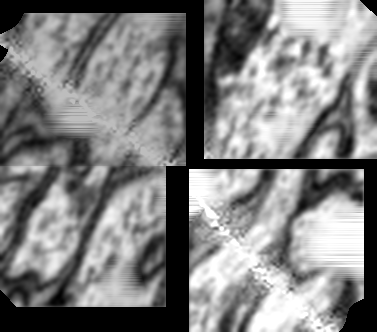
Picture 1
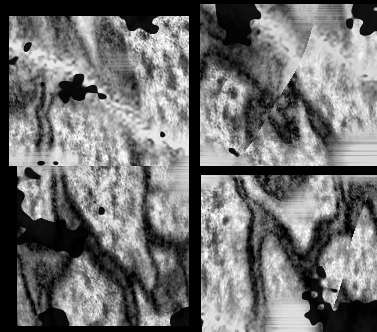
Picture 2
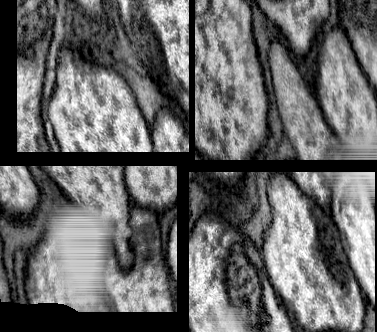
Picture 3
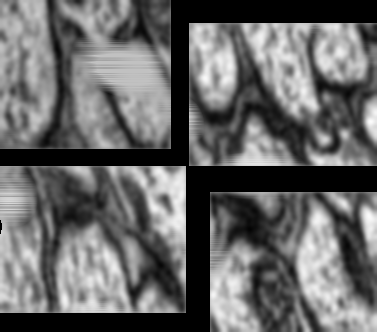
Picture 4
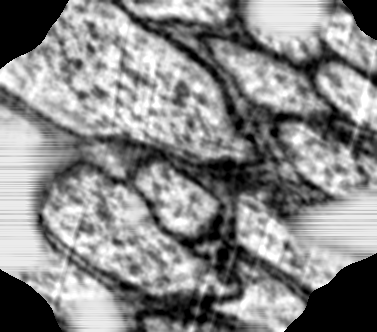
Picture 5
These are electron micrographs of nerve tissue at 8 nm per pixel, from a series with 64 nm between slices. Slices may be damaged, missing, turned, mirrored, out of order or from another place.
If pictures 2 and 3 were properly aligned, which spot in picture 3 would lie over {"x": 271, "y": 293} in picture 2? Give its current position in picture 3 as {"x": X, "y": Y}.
{"x": 281, "y": 96}

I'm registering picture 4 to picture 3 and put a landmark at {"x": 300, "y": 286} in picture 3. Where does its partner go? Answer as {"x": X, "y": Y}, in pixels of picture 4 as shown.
{"x": 326, "y": 296}

